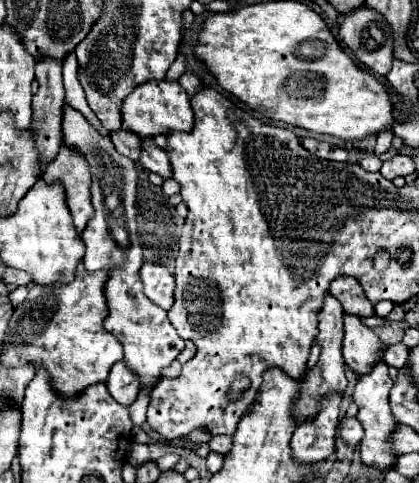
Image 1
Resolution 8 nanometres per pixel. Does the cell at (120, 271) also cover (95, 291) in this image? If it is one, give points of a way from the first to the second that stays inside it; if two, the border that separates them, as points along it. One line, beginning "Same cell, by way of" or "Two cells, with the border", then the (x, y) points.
Two cells, with the border (83, 260), (85, 269), (89, 271), (105, 270), (106, 268), (110, 270), (109, 280), (105, 285), (109, 316), (105, 319), (103, 325), (119, 341)

